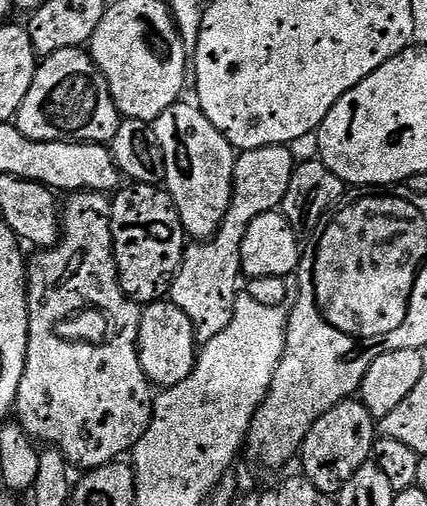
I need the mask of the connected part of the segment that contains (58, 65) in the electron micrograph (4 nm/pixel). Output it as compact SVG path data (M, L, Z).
M69 48L53 52L39 63L36 74L32 78L32 87L24 97L16 117L16 126L29 140L36 142L60 142L68 140L76 144L109 145L114 139L120 123L120 113L114 105L108 82L99 70L89 51L82 48Z

